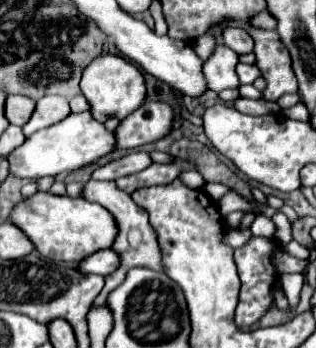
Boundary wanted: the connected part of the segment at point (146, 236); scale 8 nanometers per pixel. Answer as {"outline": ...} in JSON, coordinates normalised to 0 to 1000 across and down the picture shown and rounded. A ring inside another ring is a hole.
{"outline":[[[282,517],[282,523],[269,529],[269,540],[263,540],[263,569],[269,569],[269,575],[288,575],[288,580],[307,580],[307,586],[320,586],[326,598],[339,598],[339,603],[358,615],[358,626],[364,626],[364,638],[370,638],[370,661],[377,661],[377,672],[370,672],[370,684],[364,684],[351,718],[370,724],[383,759],[377,759],[377,770],[370,770],[358,787],[332,793],[332,822],[326,822],[320,845],[301,856],[294,874],[326,874],[326,868],[339,862],[339,851],[396,805],[402,782],[408,782],[415,770],[427,770],[427,764],[453,764],[453,770],[478,770],[478,776],[491,776],[491,782],[516,782],[516,759],[509,759],[516,724],[509,724],[509,707],[503,707],[503,695],[497,695],[497,667],[491,667],[491,655],[484,655],[478,638],[472,638],[465,603],[440,598],[440,592],[415,575],[415,563],[408,563],[402,552],[389,552],[389,546],[370,540],[364,523],[301,523],[301,517]]]}

